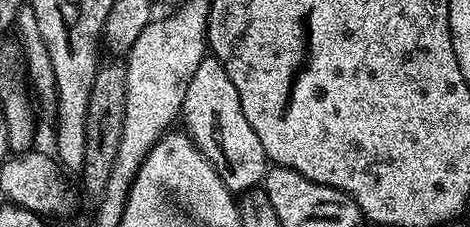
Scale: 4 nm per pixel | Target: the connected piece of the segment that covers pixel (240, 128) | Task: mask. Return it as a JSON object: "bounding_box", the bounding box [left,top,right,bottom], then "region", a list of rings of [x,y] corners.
{"bounding_box":[182,57,270,193],"region":[[[206,57],[194,69],[190,85],[186,89],[182,123],[186,134],[196,143],[196,148],[214,165],[218,177],[234,193],[243,193],[259,188],[264,181],[270,160],[258,141],[258,133],[250,129],[246,113],[242,113],[242,101],[238,101],[238,89],[226,73],[226,69],[214,57]]]}

